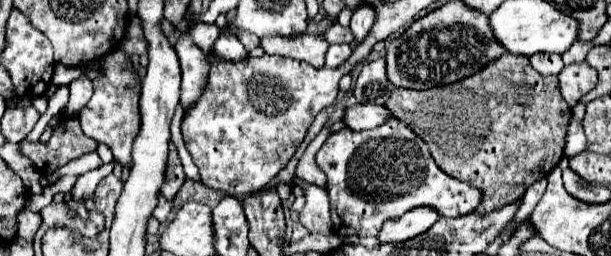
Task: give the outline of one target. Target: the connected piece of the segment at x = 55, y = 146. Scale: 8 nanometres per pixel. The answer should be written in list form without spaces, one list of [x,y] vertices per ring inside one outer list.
[[[65,119],[51,135],[47,143],[22,141],[20,150],[31,159],[41,175],[51,173],[55,167],[97,149],[97,141],[83,135],[77,119]]]

